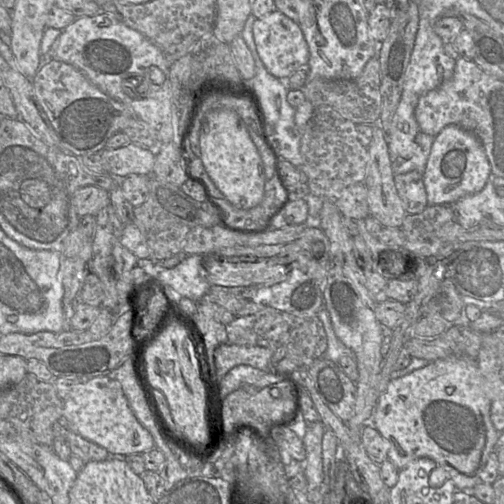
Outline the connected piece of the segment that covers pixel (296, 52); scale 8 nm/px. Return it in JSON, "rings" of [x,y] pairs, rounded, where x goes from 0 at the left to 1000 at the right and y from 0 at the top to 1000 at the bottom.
{"rings":[[[548,20],[508,38],[500,63],[514,115],[532,143],[550,157],[569,157],[609,131],[615,107],[597,54],[562,26]]]}

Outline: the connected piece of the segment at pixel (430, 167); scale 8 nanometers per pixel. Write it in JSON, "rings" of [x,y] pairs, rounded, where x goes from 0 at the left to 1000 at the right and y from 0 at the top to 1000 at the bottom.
{"rings":[[[891,248],[861,272],[837,345],[851,407],[897,407],[925,389],[954,379],[974,349],[970,319],[942,268],[911,250]]]}

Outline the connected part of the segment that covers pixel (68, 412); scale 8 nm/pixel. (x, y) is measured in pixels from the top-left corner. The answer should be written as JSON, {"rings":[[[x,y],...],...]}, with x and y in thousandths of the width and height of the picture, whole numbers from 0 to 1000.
{"rings":[[[212,746],[187,748],[153,764],[125,796],[125,835],[145,855],[169,871],[200,885],[220,905],[284,901],[308,887],[296,855],[282,845],[260,815],[238,762]]]}

